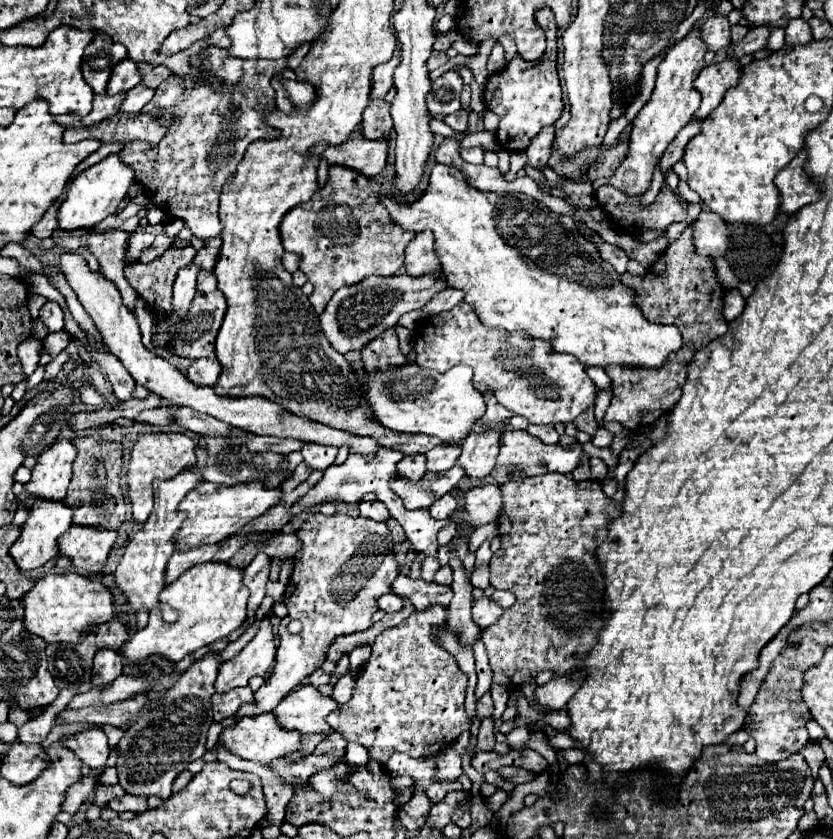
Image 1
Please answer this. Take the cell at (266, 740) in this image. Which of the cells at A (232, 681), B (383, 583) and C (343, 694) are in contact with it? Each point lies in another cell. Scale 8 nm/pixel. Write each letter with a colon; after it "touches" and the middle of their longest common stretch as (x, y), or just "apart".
A: apart
B: touches (254, 714)
C: apart

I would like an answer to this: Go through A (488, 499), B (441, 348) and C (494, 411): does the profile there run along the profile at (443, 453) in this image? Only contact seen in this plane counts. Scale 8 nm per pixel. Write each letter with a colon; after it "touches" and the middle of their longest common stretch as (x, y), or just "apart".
A: apart
B: apart
C: apart

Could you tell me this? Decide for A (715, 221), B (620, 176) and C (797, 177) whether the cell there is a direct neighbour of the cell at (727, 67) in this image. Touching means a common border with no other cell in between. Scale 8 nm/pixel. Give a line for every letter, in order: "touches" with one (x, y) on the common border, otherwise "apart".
A: apart
B: touches (697, 90)
C: apart

